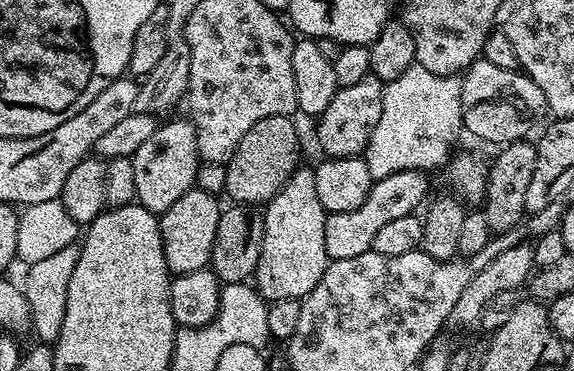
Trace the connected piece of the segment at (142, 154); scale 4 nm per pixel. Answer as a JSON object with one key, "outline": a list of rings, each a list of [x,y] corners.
{"outline":[[[189,120],[172,121],[157,126],[149,140],[131,158],[134,165],[135,200],[141,207],[157,215],[174,205],[183,193],[193,190],[200,164],[197,133]]]}

